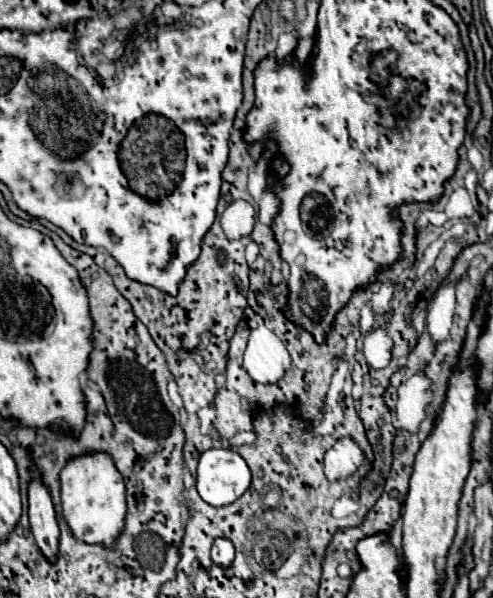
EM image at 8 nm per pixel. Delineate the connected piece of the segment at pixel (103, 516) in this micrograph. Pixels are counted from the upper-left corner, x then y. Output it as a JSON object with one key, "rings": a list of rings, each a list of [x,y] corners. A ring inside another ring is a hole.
{"rings":[[[85,452],[71,460],[61,470],[61,504],[63,516],[75,538],[87,544],[113,546],[123,530],[125,520],[125,484],[107,452]]]}

